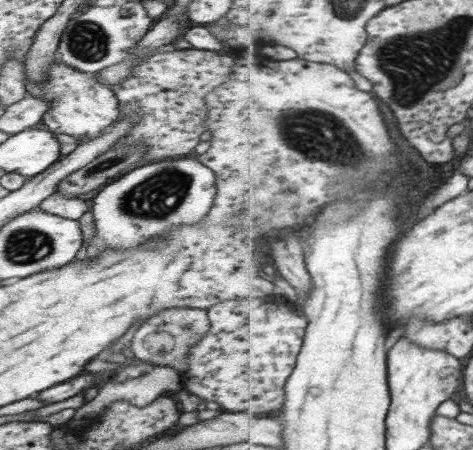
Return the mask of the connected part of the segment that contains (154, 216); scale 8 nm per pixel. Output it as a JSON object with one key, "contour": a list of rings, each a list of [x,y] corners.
{"contour":[[[181,157],[146,164],[130,170],[115,180],[106,183],[92,193],[88,199],[89,210],[93,218],[93,232],[103,240],[105,250],[127,250],[147,244],[151,238],[165,236],[173,226],[195,224],[207,214],[215,198],[215,178],[213,171],[201,165],[199,161]]]}

